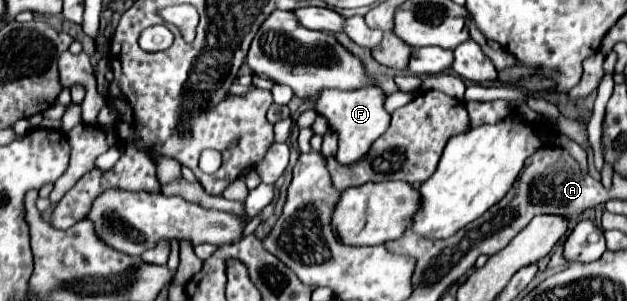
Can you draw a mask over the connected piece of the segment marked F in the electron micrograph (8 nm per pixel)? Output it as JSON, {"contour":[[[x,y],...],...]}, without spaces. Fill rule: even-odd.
{"contour":[[[377,85],[359,87],[353,91],[325,89],[321,93],[321,97],[315,103],[315,111],[319,115],[323,115],[325,119],[329,119],[329,127],[333,131],[339,131],[339,151],[335,155],[335,159],[339,163],[349,165],[349,163],[359,161],[359,157],[363,157],[363,153],[367,153],[371,143],[387,131],[391,115],[385,111],[383,101],[385,101],[385,93]]]}

